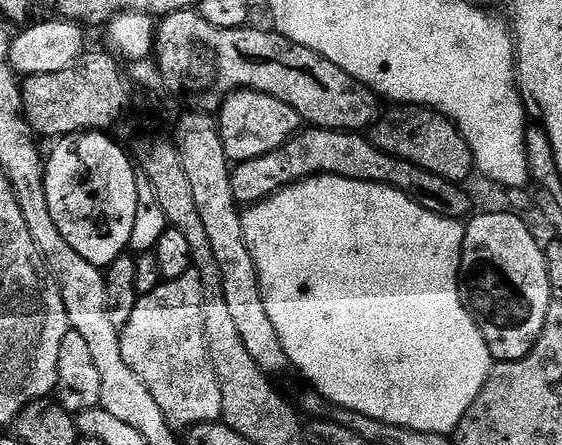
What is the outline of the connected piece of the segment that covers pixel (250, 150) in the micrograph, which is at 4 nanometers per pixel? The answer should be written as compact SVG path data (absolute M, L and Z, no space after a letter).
M238 90L229 93L221 102L219 109L219 127L223 150L231 162L240 162L271 154L283 146L296 133L302 131L301 115L291 106L271 94L252 90Z

